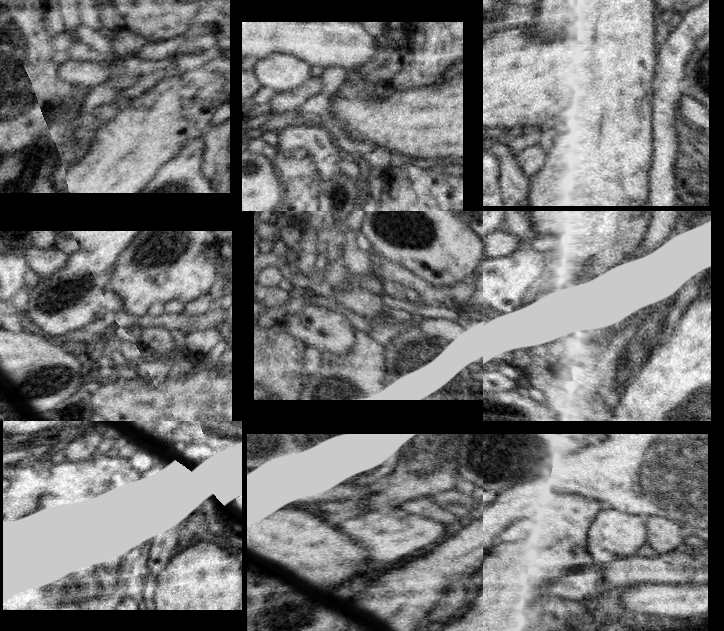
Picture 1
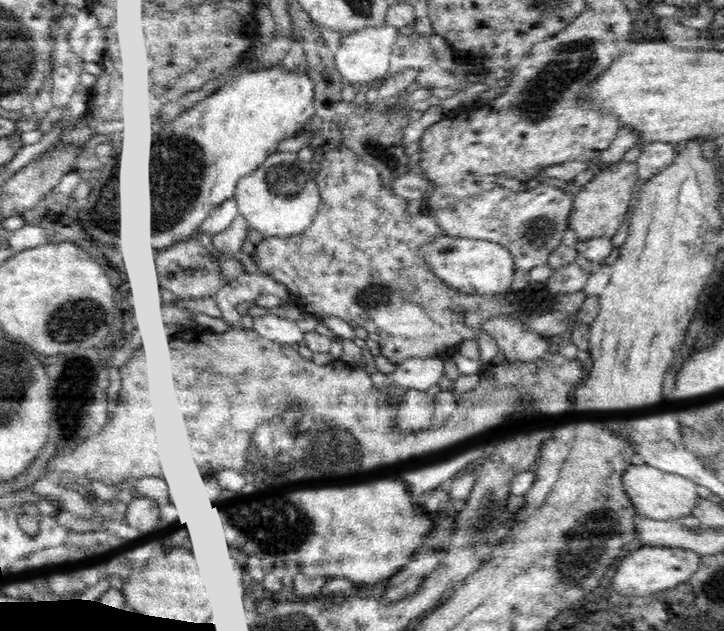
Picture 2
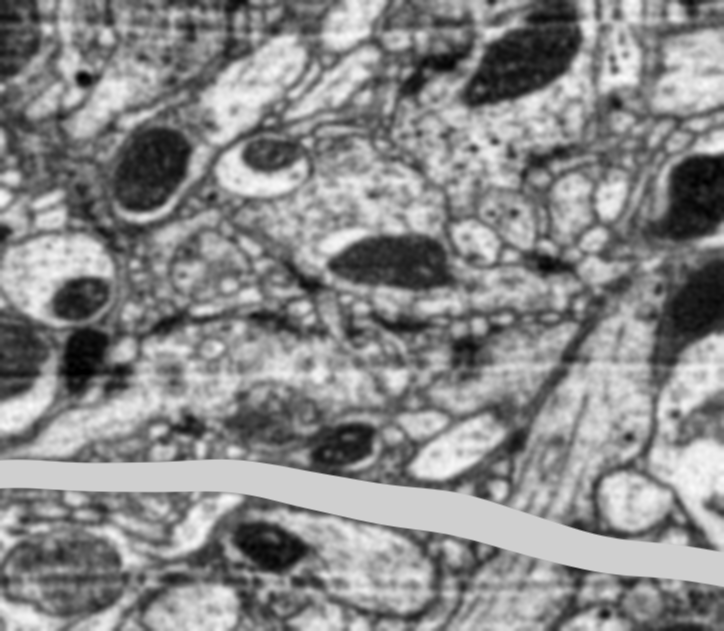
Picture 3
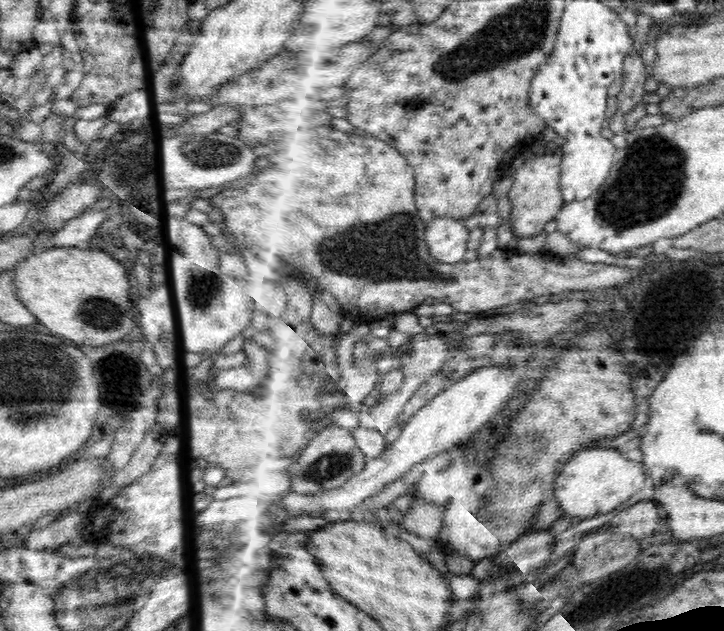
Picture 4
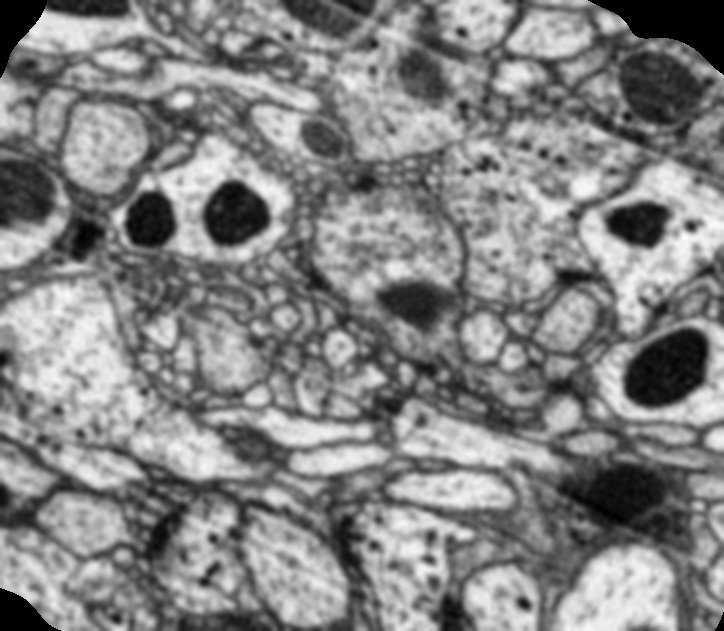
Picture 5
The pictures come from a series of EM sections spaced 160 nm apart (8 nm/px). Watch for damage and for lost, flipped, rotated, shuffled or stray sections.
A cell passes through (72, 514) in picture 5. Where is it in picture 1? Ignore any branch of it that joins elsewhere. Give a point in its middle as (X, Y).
(197, 587)

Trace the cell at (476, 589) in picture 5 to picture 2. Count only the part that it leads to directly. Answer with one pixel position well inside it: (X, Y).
(657, 494)

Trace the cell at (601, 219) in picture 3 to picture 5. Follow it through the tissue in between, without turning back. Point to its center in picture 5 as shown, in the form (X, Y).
(668, 227)

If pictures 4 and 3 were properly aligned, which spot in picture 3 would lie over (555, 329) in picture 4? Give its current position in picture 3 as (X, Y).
(581, 342)

